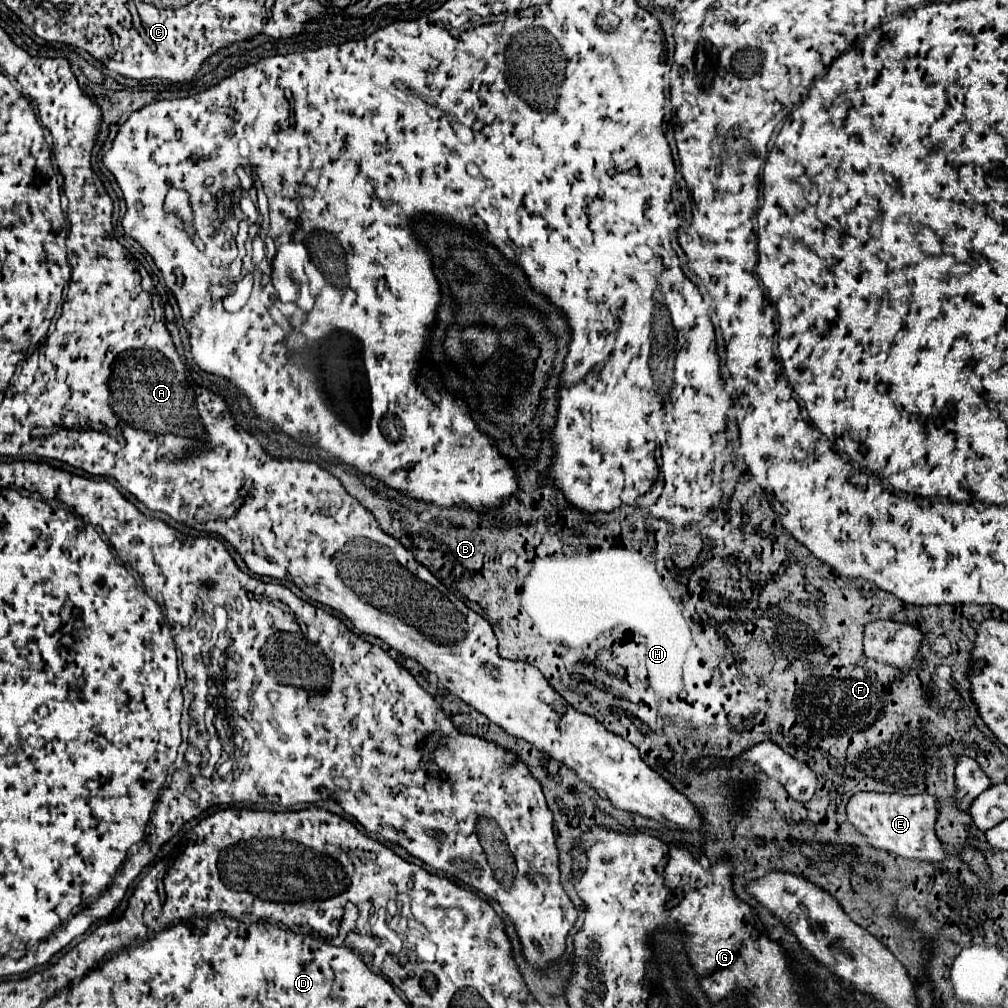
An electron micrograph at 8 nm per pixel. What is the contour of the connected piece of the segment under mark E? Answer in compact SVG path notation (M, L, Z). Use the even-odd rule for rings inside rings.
M858 792L847 804L847 819L868 838L876 848L896 852L902 858L918 858L938 862L944 858L944 848L936 838L934 824L938 818L938 800L932 794L878 794Z

